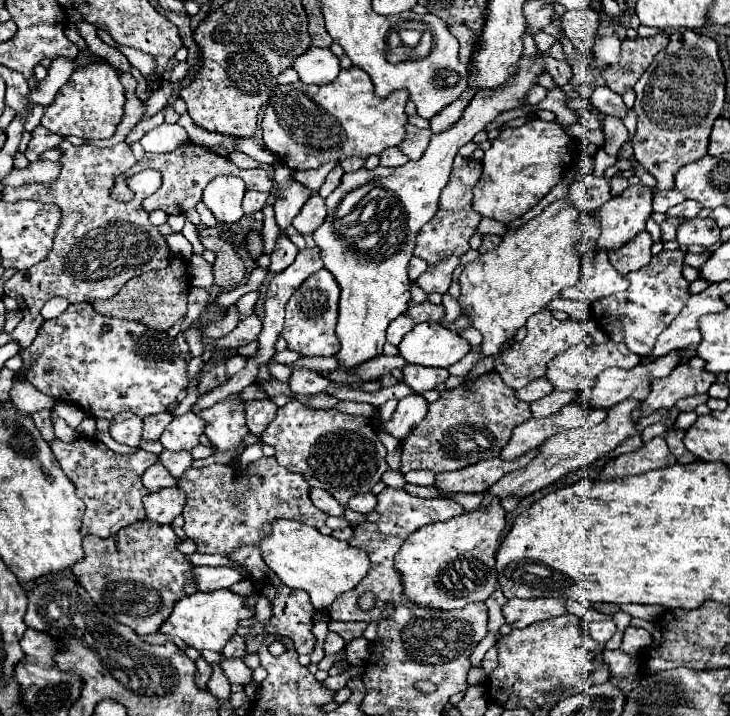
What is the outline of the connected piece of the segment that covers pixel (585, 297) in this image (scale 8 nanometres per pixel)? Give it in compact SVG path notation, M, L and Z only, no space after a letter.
M598 249L596 257L594 257L594 273L580 277L580 281L576 281L576 285L564 289L560 293L560 297L594 303L602 297L608 297L608 295L612 295L616 291L624 291L624 289L628 289L628 279L614 269L614 265L608 259L608 251Z

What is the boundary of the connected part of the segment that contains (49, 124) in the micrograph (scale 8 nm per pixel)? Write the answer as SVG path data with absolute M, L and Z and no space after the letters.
M94 61L86 67L78 67L68 83L60 87L56 93L52 105L44 109L42 127L50 129L52 133L58 133L62 137L76 135L80 139L108 139L114 135L122 115L124 115L124 87L118 79L118 73L112 65L104 61Z

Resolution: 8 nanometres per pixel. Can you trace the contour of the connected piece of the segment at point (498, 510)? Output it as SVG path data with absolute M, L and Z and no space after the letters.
M494 497L488 507L464 511L458 517L452 517L448 521L436 521L414 531L404 541L400 553L396 555L396 569L402 575L402 583L404 583L408 599L412 599L414 603L420 603L426 607L438 607L438 609L462 609L464 605L472 601L486 601L496 585L494 557L496 557L496 551L500 545L498 541L506 525L504 517L506 517L506 511L502 509L500 501Z

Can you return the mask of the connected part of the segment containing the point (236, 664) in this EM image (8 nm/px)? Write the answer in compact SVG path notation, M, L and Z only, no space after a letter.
M224 659L222 661L222 669L228 675L232 685L248 685L252 683L252 669L248 669L242 659Z

